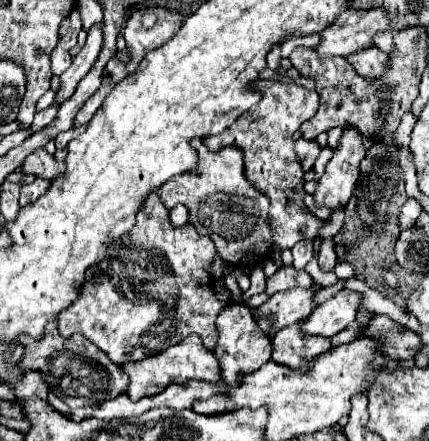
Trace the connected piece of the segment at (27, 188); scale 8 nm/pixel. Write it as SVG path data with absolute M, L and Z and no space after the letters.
M36 178L32 183L27 185L22 185L20 190L19 205L20 207L25 207L31 202L35 202L51 185L51 181Z

